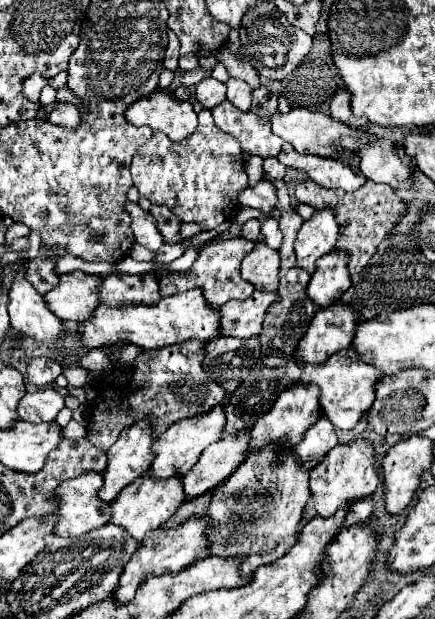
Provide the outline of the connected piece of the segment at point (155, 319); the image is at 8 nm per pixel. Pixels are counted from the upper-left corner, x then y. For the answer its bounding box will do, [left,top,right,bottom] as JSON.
[78,288,218,350]

